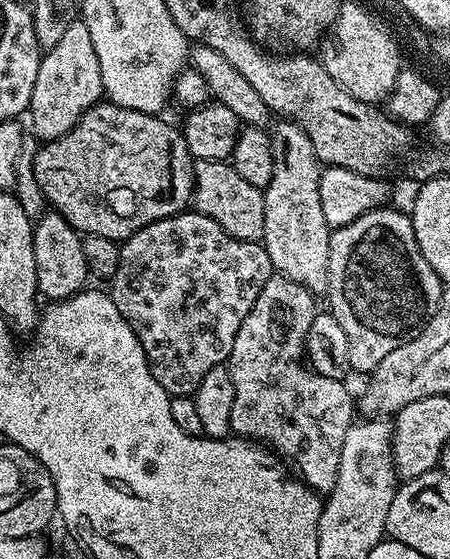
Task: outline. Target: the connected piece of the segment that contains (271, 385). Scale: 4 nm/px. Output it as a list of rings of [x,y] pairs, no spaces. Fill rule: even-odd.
[[[271,275],[268,283],[264,283],[264,291],[260,291],[252,311],[248,311],[248,319],[240,323],[236,343],[232,343],[228,368],[232,375],[232,387],[236,387],[236,403],[232,403],[230,431],[243,439],[253,439],[269,447],[287,462],[295,461],[302,480],[315,493],[328,495],[332,487],[336,487],[340,451],[344,451],[344,435],[348,435],[348,427],[356,417],[356,401],[350,398],[346,381],[328,379],[304,363],[308,327],[312,327],[316,312],[314,301],[315,294],[287,277]]]

